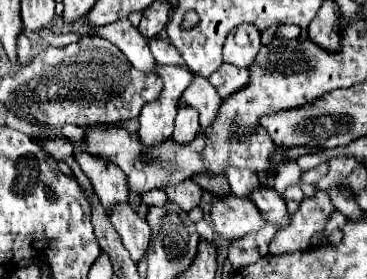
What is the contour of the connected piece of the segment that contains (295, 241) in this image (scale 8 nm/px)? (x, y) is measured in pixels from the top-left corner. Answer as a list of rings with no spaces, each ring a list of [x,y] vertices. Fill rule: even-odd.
[[[318,191],[314,197],[306,197],[300,203],[300,209],[292,215],[292,227],[288,231],[278,231],[270,243],[272,255],[306,251],[314,235],[324,231],[328,219],[336,207],[330,201],[328,191]]]

